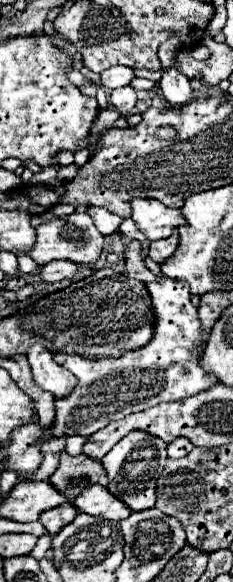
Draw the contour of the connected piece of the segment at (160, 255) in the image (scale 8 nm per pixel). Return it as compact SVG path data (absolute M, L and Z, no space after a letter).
M174 229L174 235L170 235L170 237L166 237L166 239L152 241L148 255L150 255L154 261L162 263L162 261L166 261L168 257L172 257L176 249L178 249L178 231Z

